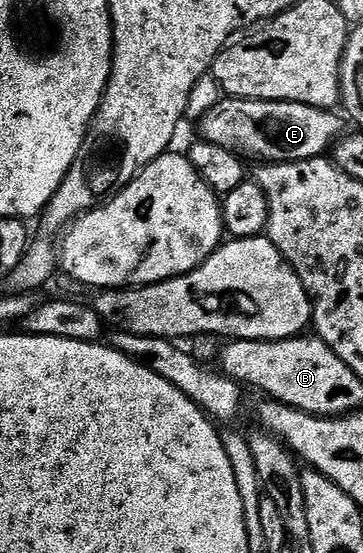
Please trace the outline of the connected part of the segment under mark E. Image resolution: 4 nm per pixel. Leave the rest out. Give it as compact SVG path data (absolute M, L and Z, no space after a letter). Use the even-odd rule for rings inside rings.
M223 98L218 101L206 115L198 121L199 139L210 142L214 146L222 146L226 150L235 152L241 157L257 156L257 161L274 164L289 164L299 160L314 160L325 155L324 152L333 147L341 136L345 135L346 128L340 121L341 113L331 108L306 106L302 102L289 100L234 100Z

